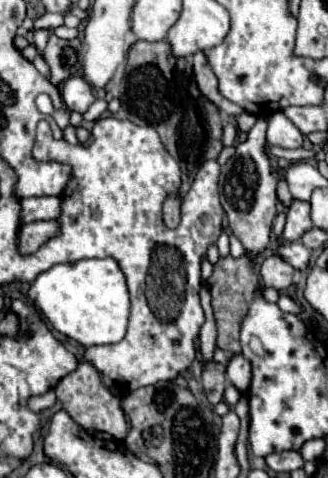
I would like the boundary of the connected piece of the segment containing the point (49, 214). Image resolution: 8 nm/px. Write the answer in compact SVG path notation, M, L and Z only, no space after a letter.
M44 196L44 198L24 198L20 200L20 226L36 220L56 220L60 216L60 198Z

